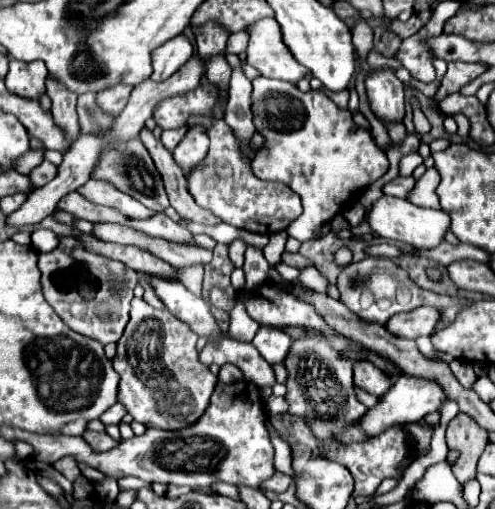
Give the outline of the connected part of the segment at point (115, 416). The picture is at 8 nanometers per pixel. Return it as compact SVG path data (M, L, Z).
M115 403L113 407L109 407L99 419L101 419L101 423L107 427L107 425L119 425L119 421L123 419L123 415L125 415L127 411L119 405L119 403Z

